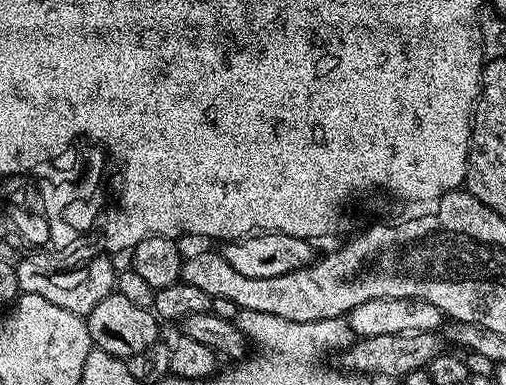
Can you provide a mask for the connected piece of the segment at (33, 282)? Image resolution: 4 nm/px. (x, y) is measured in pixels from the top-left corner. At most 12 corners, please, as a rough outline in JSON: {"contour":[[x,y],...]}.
{"contour":[[109,256],[17,262],[18,288],[86,318],[116,289]]}

